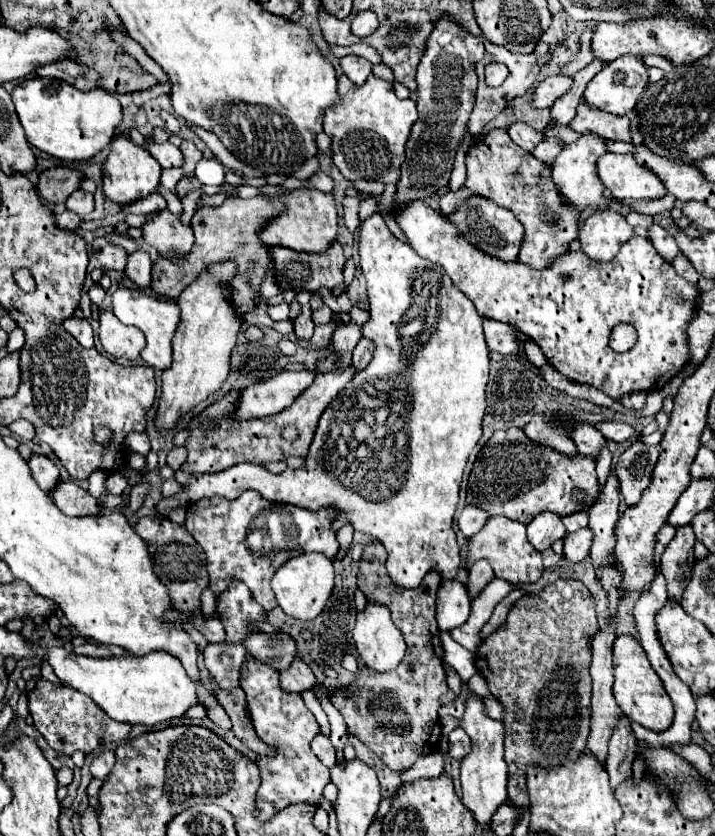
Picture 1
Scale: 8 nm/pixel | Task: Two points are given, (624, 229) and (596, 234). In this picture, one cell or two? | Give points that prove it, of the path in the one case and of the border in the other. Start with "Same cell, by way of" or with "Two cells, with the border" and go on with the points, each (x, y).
Same cell, by way of (610, 234)

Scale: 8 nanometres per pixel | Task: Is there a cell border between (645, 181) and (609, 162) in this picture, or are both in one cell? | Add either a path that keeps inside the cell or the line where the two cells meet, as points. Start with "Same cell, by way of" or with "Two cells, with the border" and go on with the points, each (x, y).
Same cell, by way of (629, 173)

